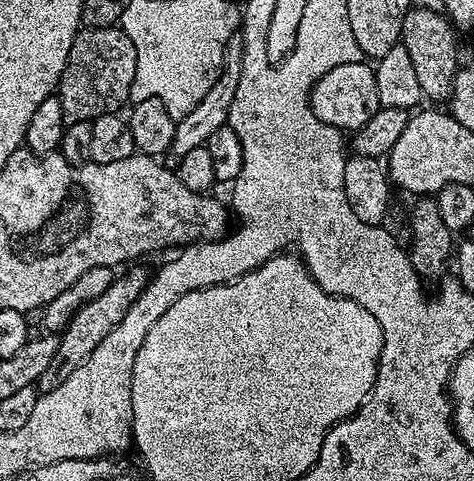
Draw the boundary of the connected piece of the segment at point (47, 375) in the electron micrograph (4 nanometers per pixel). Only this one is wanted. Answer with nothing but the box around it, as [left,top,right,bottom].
[37,263,152,391]

